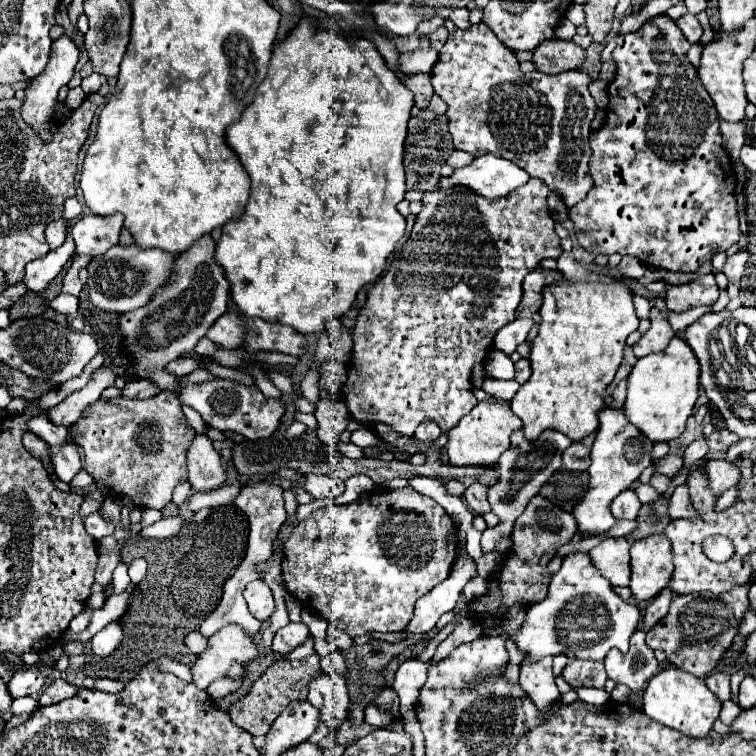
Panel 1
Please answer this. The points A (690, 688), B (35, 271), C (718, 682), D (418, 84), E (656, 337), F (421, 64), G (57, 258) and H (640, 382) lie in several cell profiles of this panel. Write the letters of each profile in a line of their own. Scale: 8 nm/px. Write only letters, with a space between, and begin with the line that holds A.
A
B G
C
D
E
F
H

